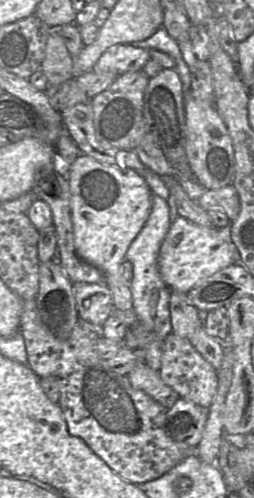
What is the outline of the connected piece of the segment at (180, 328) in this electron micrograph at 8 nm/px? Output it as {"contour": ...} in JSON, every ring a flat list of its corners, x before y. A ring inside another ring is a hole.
{"contour":[[171,291,169,311,172,332,182,338,191,339,203,327,200,311,188,303,186,293]]}

